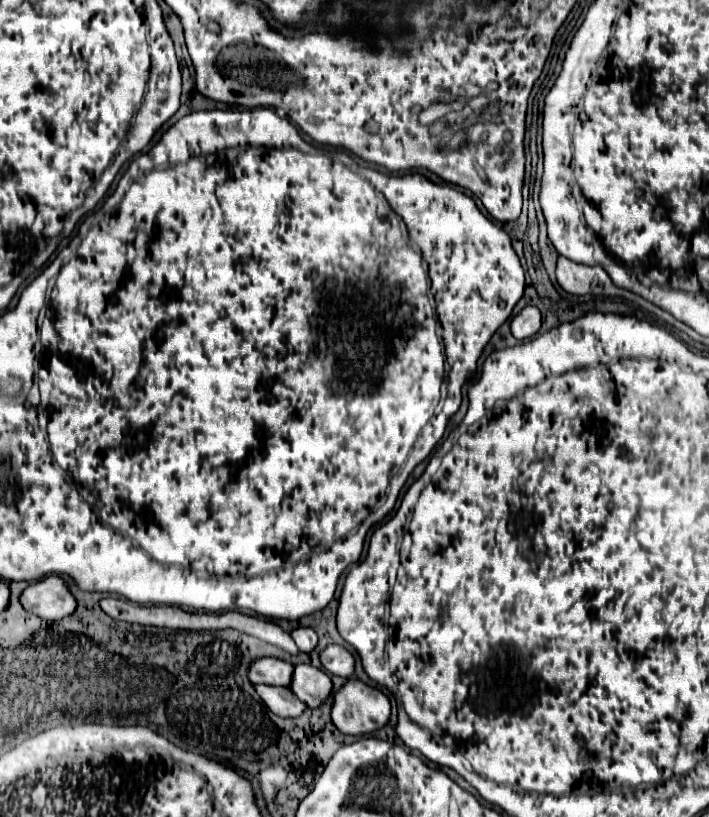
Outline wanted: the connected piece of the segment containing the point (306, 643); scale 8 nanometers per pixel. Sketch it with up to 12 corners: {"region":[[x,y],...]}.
{"region":[[306,626],[292,630],[300,652],[312,652],[318,644],[316,632]]}

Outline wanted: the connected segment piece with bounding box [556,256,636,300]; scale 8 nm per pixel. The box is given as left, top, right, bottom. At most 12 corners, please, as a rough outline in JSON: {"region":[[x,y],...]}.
{"region":[[558,258],[556,280],[570,294],[636,298],[602,266]]}

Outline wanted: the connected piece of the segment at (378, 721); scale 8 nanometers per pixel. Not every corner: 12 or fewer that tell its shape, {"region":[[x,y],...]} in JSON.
{"region":[[356,678],[334,694],[332,722],[362,736],[386,726],[390,700]]}

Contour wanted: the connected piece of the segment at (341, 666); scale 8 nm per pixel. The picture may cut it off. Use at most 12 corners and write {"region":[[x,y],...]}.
{"region":[[328,646],[320,662],[330,674],[350,678],[354,656],[342,646]]}

